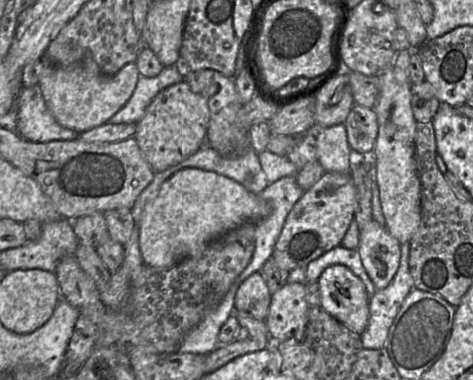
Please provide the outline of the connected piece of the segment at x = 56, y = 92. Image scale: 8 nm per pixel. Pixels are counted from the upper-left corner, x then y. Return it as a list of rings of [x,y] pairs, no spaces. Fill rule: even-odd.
[[[86,56],[81,62],[70,67],[55,67],[42,62],[42,70],[39,76],[38,86],[41,90],[46,107],[63,127],[74,130],[79,134],[92,128],[101,126],[116,114],[132,96],[139,78],[136,63],[129,63],[116,74],[106,76],[101,73],[97,64],[90,56]]]

